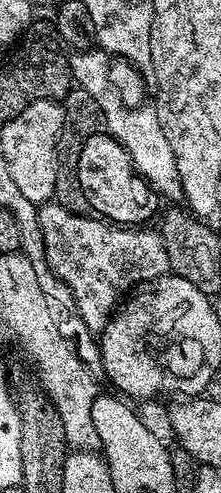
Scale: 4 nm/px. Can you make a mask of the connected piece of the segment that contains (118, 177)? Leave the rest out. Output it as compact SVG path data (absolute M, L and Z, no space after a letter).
M102 139L86 141L79 155L80 183L85 186L90 207L99 216L110 218L114 215L150 215L155 209L159 196L146 179L136 170L132 159L121 144Z

